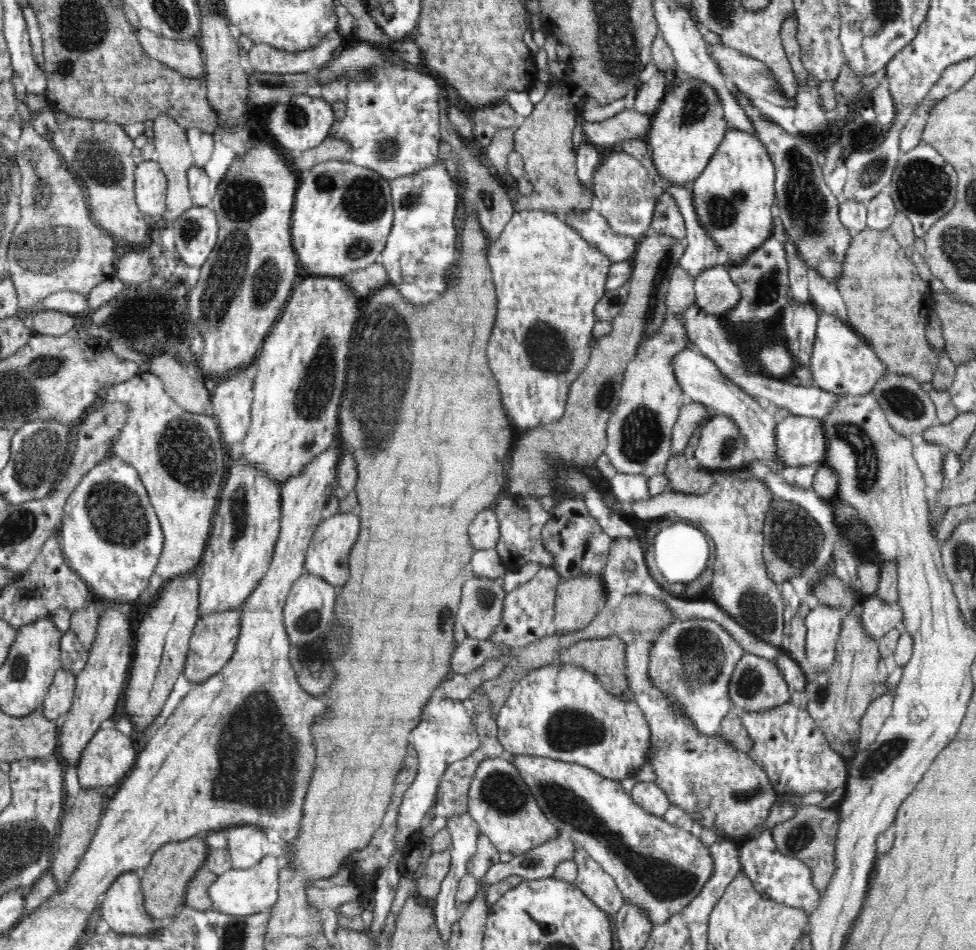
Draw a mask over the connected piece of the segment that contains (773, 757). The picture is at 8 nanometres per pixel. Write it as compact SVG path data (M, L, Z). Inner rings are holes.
M792 702L762 712L742 711L741 724L753 742L748 753L766 773L777 797L788 792L802 797L810 792L829 795L846 784L848 770L843 757L832 750L823 730L809 713L799 710Z

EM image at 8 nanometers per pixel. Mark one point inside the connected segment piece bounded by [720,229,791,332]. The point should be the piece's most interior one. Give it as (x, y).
(762, 278)

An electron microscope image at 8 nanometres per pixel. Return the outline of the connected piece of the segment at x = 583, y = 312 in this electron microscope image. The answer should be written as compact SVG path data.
M539 209L515 211L508 224L504 227L502 234L497 236L496 240L486 252L488 266L492 271L492 280L496 289L496 324L492 326L492 338L488 342L488 364L498 380L498 388L500 389L504 409L510 424L516 430L528 432L537 427L546 427L555 424L564 415L566 408L566 400L568 391L573 380L586 368L588 359L592 350L592 328L597 321L594 316L594 308L604 292L606 292L606 278L608 278L608 270L610 270L611 260L603 254L603 251L593 247L584 237L583 234L574 230L566 221L560 220L556 213L542 211Z

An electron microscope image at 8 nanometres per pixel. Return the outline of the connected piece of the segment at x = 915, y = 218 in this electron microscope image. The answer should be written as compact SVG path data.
M924 141L901 155L897 167L893 170L891 196L897 212L905 214L911 220L916 236L923 237L937 220L956 205L957 180L954 167L948 164L933 146Z

